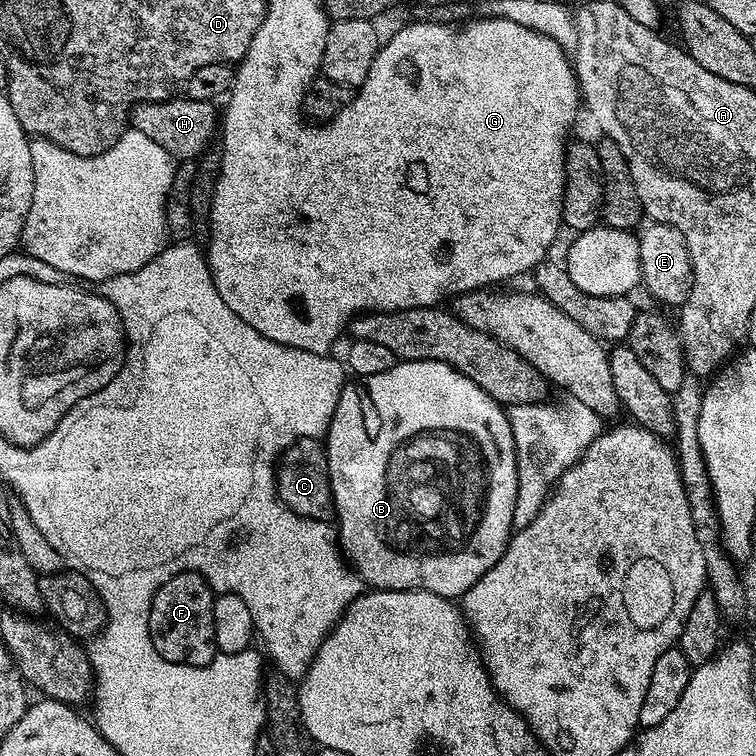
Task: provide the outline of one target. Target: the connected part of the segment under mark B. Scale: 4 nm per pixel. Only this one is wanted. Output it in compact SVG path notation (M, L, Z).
M401 360L382 374L352 378L345 383L338 398L338 406L326 433L328 449L328 473L332 497L336 507L334 517L338 529L338 543L344 559L353 572L369 589L382 592L432 592L445 598L460 598L464 593L502 558L508 541L513 535L512 515L514 498L518 494L518 466L514 434L510 430L507 411L482 386L478 386L466 374L454 370L446 362L437 360Z

